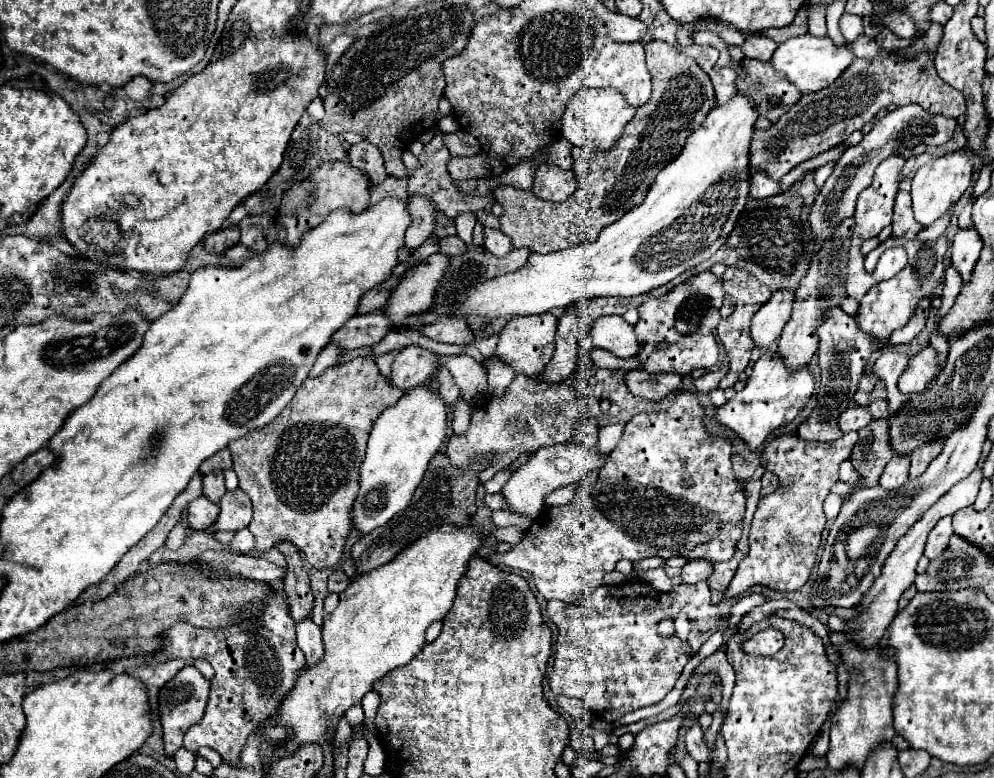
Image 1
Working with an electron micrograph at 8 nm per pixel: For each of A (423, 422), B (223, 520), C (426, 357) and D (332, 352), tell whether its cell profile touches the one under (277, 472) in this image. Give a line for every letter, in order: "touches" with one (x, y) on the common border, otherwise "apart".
A: touches (364, 456)
B: touches (251, 503)
C: touches (392, 386)
D: touches (322, 372)

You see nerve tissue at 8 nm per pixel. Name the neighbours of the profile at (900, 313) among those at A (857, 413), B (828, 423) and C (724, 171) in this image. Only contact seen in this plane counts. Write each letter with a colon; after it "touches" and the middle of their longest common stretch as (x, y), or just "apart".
A: apart
B: touches (865, 332)
C: apart

